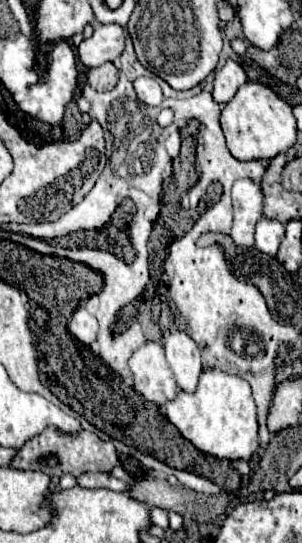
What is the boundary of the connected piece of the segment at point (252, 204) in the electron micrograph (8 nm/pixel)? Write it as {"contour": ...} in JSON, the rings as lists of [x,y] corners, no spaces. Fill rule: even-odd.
{"contour":[[[244,180],[232,188],[232,206],[234,206],[234,226],[230,236],[242,248],[254,246],[254,226],[262,216],[262,190],[260,184]]]}

